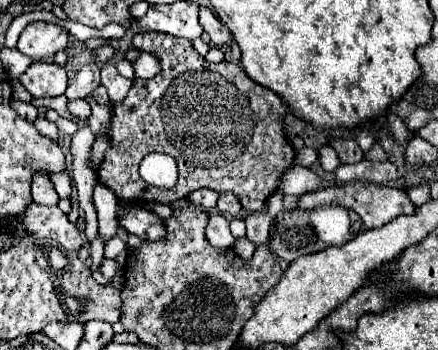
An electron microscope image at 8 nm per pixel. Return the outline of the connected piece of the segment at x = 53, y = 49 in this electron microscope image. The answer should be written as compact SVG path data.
M45 21L29 23L17 41L17 49L23 55L37 61L53 57L57 51L63 51L65 47L67 47L67 31L55 23Z

